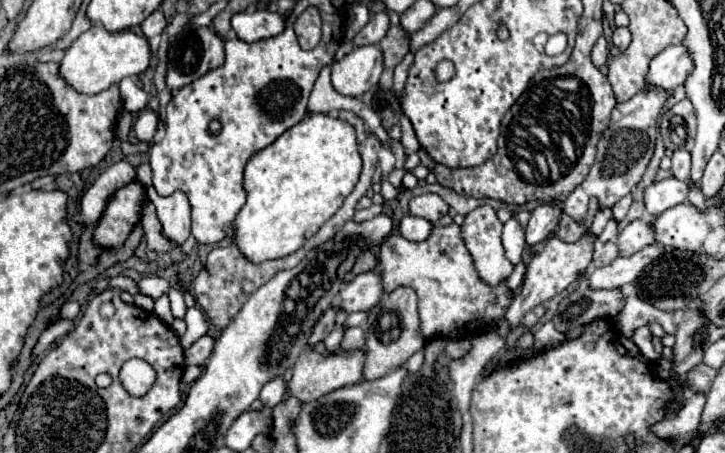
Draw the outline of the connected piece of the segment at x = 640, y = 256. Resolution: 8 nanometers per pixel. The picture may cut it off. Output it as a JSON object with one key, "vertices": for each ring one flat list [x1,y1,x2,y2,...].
{"vertices":[[652,245,632,257,616,257,608,267,594,269,592,273,584,271,578,277,586,279,586,285,590,289,618,289,626,283,632,283,640,275,640,271,648,263,652,263,660,253,662,249,658,245]]}

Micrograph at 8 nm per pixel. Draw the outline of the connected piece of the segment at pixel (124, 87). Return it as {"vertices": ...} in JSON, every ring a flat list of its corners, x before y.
{"vertices":[[131,78,122,79,119,83,119,90,123,107,132,111,132,113,142,111,142,109,156,109,158,107,158,99,135,86]]}

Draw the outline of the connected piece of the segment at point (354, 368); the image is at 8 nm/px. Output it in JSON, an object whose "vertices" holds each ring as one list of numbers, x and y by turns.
{"vertices":[[302,351,300,359,294,365,294,377,290,381,290,395,296,395,302,403,308,403,312,399,320,399,320,395,326,395,328,391,334,391,336,387,346,387,352,383,362,381,362,369,364,369,364,351,348,351,342,355,322,355,316,351]]}

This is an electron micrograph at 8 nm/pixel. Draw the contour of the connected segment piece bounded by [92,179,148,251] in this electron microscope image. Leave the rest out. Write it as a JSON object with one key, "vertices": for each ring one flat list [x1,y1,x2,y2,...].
{"vertices":[[138,179,116,189,104,205,92,241,102,249,110,249,110,251,122,249,134,225,140,223,142,207,146,201,148,199,144,185]]}

